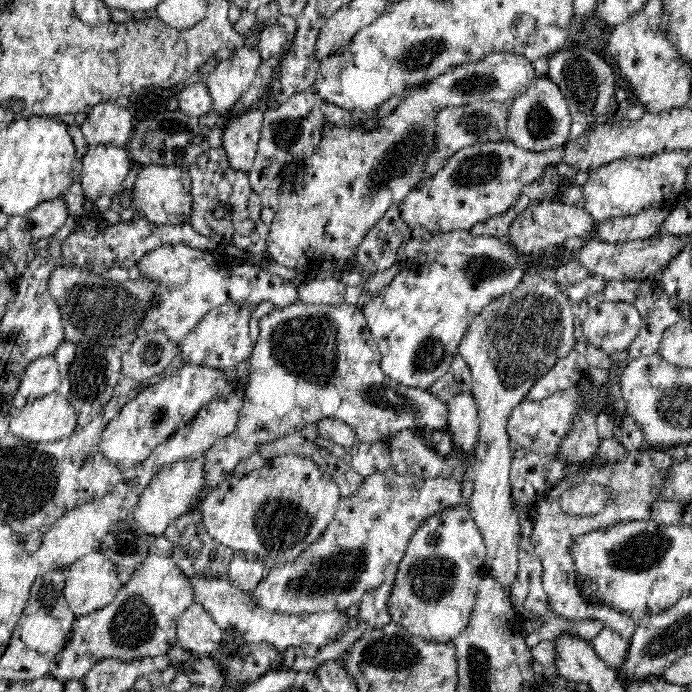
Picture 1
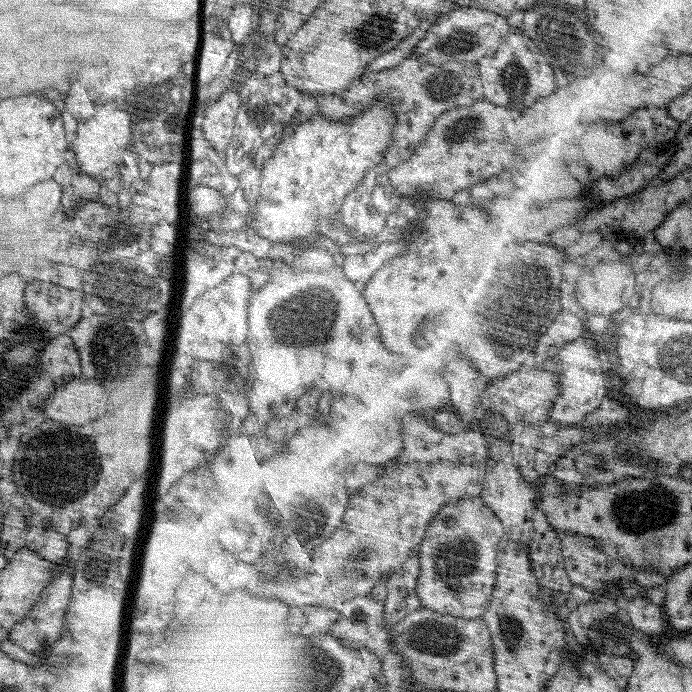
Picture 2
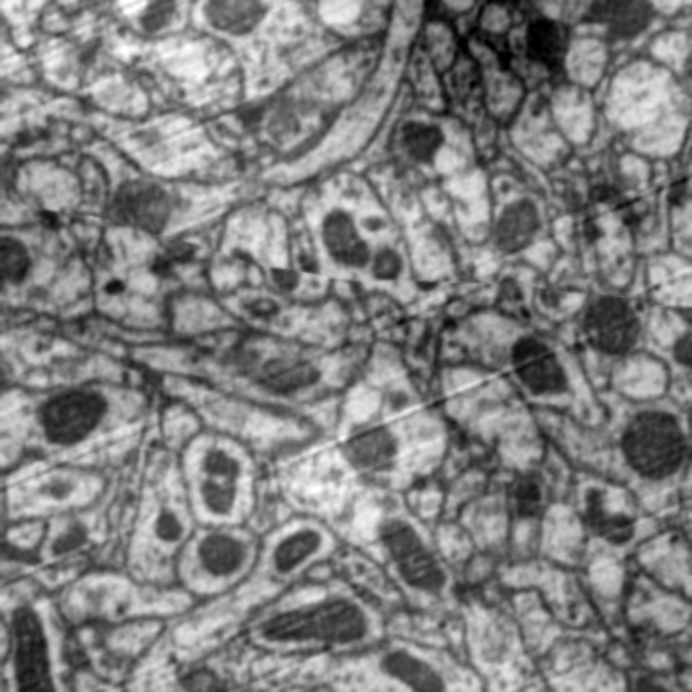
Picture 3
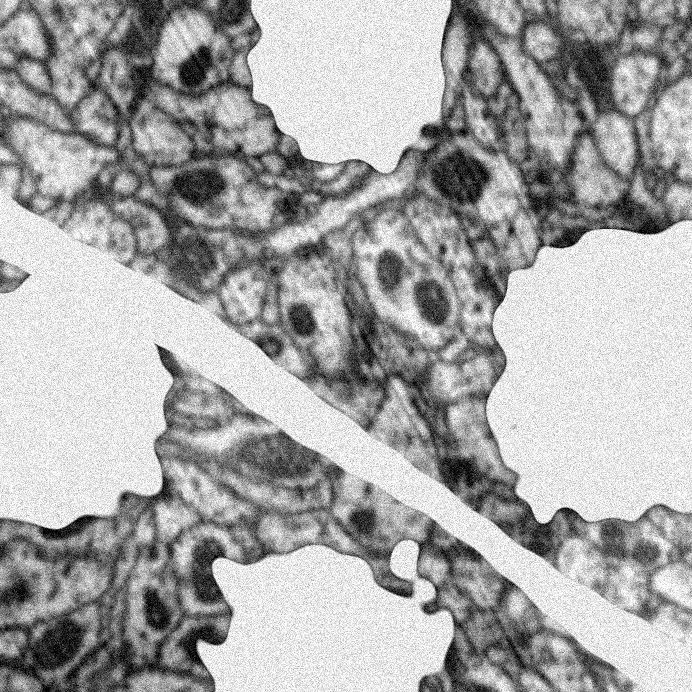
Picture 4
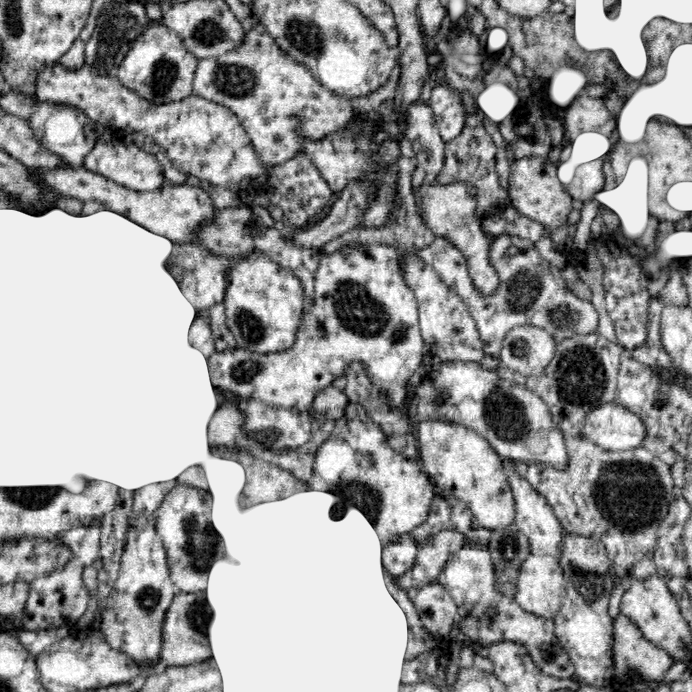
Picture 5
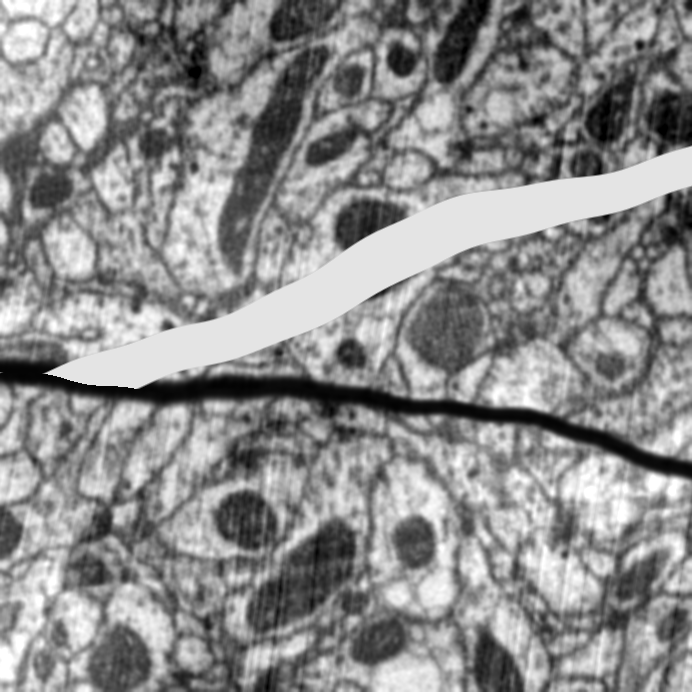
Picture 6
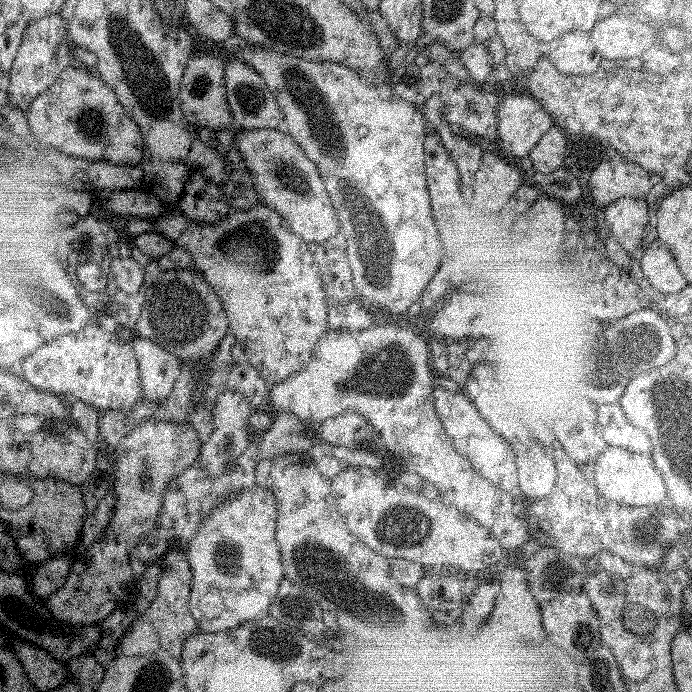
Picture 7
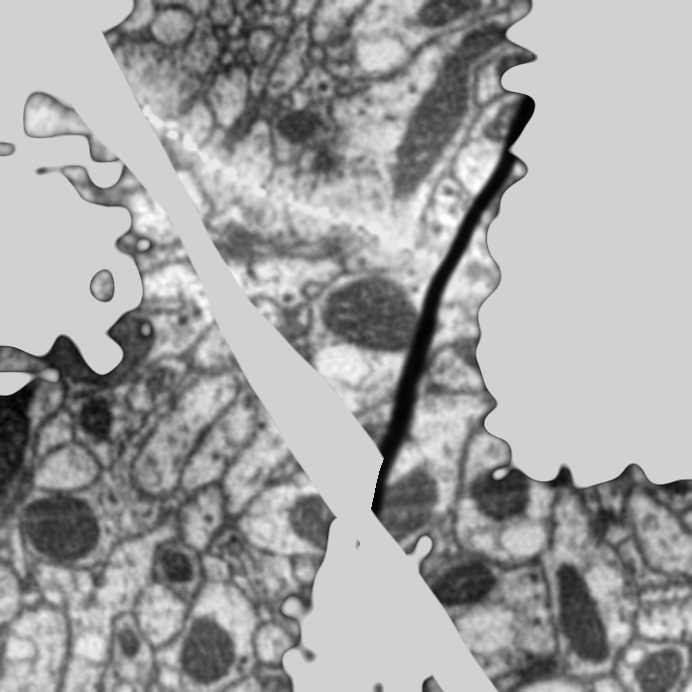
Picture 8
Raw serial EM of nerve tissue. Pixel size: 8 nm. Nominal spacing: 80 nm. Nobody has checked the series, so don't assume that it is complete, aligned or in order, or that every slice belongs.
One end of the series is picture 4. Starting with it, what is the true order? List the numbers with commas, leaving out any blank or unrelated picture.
4, 3, 5, 2, 1, 8, 6, 7

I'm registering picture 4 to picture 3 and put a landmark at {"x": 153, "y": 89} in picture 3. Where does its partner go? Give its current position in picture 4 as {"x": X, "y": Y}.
{"x": 198, "y": 138}

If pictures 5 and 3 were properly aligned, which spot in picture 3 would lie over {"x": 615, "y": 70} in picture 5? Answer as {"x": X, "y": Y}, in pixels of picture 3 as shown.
{"x": 609, "y": 13}

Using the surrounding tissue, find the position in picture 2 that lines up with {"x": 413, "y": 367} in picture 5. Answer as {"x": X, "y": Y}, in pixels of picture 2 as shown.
{"x": 252, "y": 370}

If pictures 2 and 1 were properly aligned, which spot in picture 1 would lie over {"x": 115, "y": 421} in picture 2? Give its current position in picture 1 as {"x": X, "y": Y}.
{"x": 75, "y": 442}

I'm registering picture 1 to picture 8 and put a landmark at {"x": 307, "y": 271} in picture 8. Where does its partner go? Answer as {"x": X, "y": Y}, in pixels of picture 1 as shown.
{"x": 273, "y": 294}

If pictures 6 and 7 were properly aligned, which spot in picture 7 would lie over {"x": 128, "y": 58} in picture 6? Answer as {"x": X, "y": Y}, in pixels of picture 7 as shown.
{"x": 474, "y": 70}

